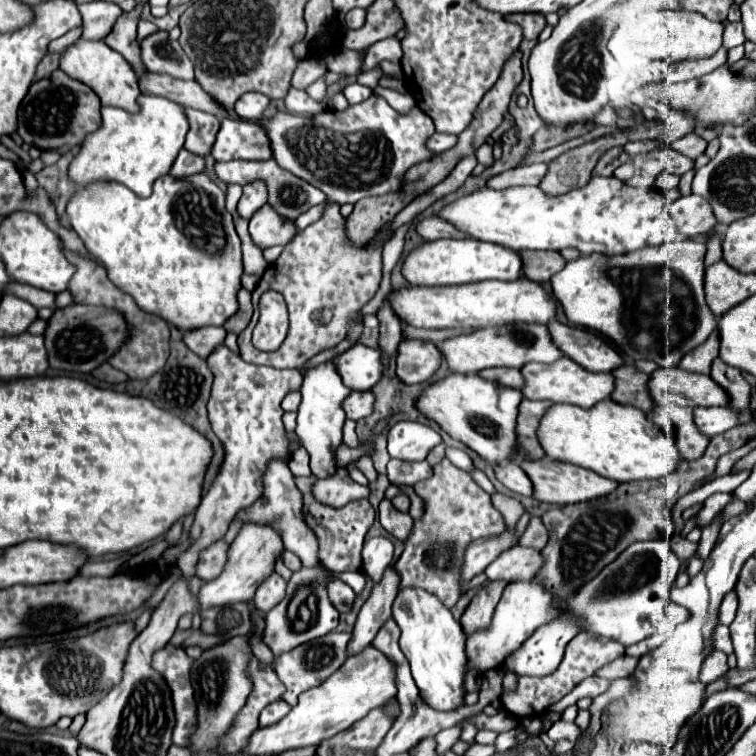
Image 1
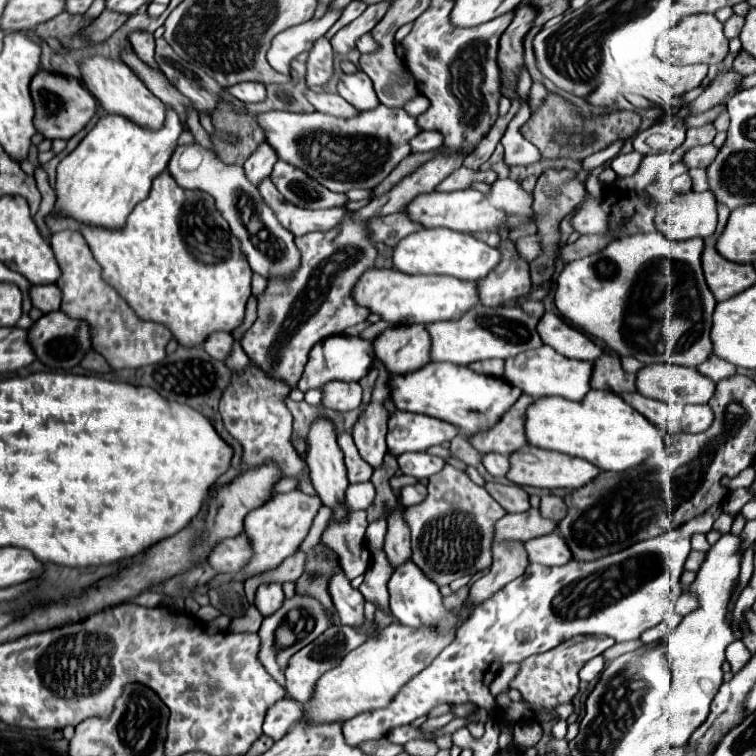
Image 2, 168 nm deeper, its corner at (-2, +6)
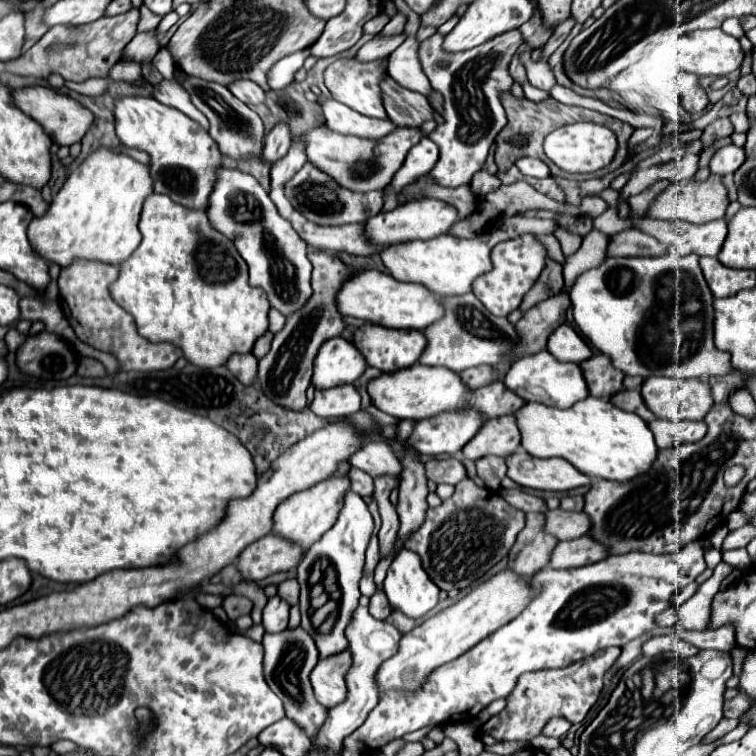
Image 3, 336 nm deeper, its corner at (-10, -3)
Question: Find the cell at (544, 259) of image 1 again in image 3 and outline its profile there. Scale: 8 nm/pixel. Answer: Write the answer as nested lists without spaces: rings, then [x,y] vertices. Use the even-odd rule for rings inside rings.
[[[627,229],[613,235],[607,247],[607,257],[661,257],[667,253],[669,249],[663,243],[639,229]]]

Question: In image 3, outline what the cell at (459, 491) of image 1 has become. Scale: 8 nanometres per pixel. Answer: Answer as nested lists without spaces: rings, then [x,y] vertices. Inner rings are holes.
[[[469,477],[463,479],[459,485],[455,485],[455,493],[445,499],[439,507],[435,509],[427,509],[425,521],[423,525],[411,533],[407,537],[407,541],[403,543],[403,547],[415,551],[421,561],[423,561],[423,569],[427,571],[427,575],[431,577],[431,581],[443,589],[443,591],[451,591],[451,589],[467,589],[475,579],[483,577],[495,563],[499,563],[509,549],[515,543],[517,533],[525,527],[525,513],[521,509],[511,507],[499,491],[491,491],[485,487],[477,487]]]

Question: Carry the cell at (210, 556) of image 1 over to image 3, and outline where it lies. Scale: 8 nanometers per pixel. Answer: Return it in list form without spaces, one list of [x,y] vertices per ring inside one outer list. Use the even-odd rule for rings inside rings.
[[[267,535],[251,543],[237,559],[237,569],[247,581],[261,581],[273,573],[289,571],[299,565],[303,557],[303,547],[289,539]]]

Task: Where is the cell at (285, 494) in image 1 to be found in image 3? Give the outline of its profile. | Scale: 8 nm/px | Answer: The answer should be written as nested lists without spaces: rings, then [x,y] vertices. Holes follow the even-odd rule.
[[[357,607],[357,611],[353,613],[353,621],[347,627],[347,639],[349,639],[349,649],[353,657],[353,665],[347,671],[349,695],[347,695],[347,701],[329,709],[329,719],[321,727],[313,749],[321,747],[321,749],[339,751],[343,747],[343,739],[351,735],[367,719],[367,713],[379,703],[379,689],[377,689],[377,679],[375,679],[379,665],[397,653],[401,637],[403,633],[399,633],[399,629],[395,629],[391,623],[377,621],[375,617],[369,615],[367,607]]]

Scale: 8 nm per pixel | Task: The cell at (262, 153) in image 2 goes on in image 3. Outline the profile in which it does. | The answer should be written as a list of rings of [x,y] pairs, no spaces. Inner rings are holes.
[[[279,121],[267,135],[265,135],[265,149],[263,149],[263,161],[267,165],[273,165],[279,157],[287,153],[291,145],[291,131],[285,121]]]

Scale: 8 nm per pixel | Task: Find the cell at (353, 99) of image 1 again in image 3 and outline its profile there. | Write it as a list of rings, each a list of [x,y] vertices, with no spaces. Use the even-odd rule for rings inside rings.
[[[355,57],[347,59],[337,59],[333,65],[327,67],[325,71],[325,87],[331,91],[331,97],[339,103],[345,103],[347,107],[355,109],[361,115],[367,117],[377,117],[377,119],[387,119],[385,107],[383,107],[383,97],[381,97],[381,81],[387,75],[387,59],[377,59],[377,61],[367,61],[361,63]]]

